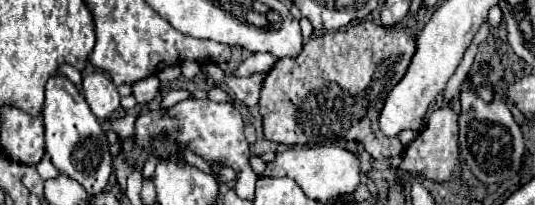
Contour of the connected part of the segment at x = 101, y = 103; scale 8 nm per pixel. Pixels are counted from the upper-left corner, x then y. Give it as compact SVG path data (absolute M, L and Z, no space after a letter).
M95 71L95 73L83 77L83 95L85 95L91 111L95 113L95 117L101 123L107 121L119 109L117 87L101 71Z

